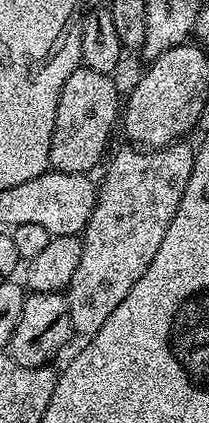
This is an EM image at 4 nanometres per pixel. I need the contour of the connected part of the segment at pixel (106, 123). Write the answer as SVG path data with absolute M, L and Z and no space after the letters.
M80 67L65 78L61 98L57 102L57 118L53 122L53 138L49 142L48 165L56 172L90 173L99 164L111 131L116 131L121 114L121 92L106 72Z

